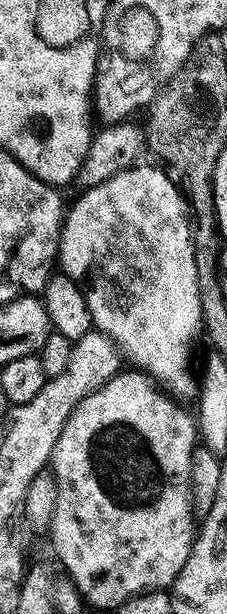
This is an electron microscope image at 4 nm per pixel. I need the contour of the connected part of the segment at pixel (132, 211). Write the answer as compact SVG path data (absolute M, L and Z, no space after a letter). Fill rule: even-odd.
M144 165L125 169L116 179L108 179L108 183L81 194L74 210L64 217L60 265L66 268L65 276L84 283L94 329L109 337L135 370L164 387L169 396L193 402L199 396L200 385L195 374L190 374L190 356L194 353L194 340L204 333L194 230L187 202L165 169Z

